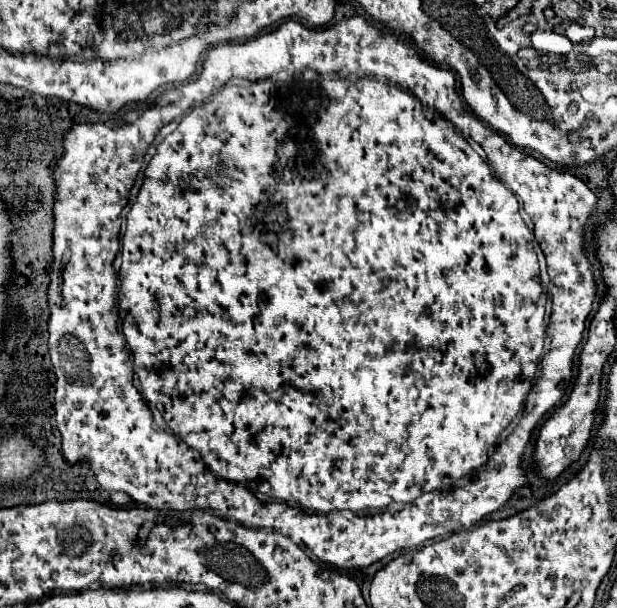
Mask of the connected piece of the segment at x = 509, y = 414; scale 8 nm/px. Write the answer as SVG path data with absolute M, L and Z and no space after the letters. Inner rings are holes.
M353 16L353 18L347 18L347 20L343 20L343 22L339 22L339 24L335 24L335 26L327 26L327 28L307 28L307 26L303 26L303 24L299 24L299 22L295 22L295 20L287 20L287 22L283 22L283 24L279 24L279 26L277 26L277 28L275 28L275 30L273 30L273 32L265 32L265 34L259 34L259 36L257 36L257 38L253 38L253 40L249 40L249 42L243 42L243 44L239 44L239 42L227 42L227 41L226 41L226 42L221 42L221 43L219 43L219 44L217 44L217 45L215 45L215 46L213 46L213 47L211 47L211 48L209 48L209 49L207 49L207 50L206 50L206 51L205 51L205 52L204 52L204 53L203 53L203 54L202 54L202 55L201 55L201 56L202 56L202 58L201 58L201 62L200 62L200 63L198 63L198 62L197 62L197 68L196 68L196 72L195 72L195 75L194 75L194 74L193 74L193 76L191 76L191 78L190 78L190 79L189 79L189 81L187 81L187 82L189 82L189 84L187 84L187 82L186 82L186 83L185 83L185 84L181 84L181 85L178 85L178 86L170 86L170 89L169 89L169 90L167 90L167 91L165 91L165 92L164 92L164 93L163 93L163 94L162 94L162 95L161 95L161 96L160 96L160 97L158 97L158 98L157 98L157 100L156 100L156 101L154 101L154 102L143 102L143 103L136 103L136 104L135 104L135 105L132 105L132 109L131 109L131 105L127 105L127 106L124 106L124 108L122 108L122 109L121 109L121 110L120 110L120 114L118 114L118 116L117 116L117 115L116 115L116 116L115 116L115 117L114 117L114 118L112 118L112 119L110 119L110 120L107 120L107 121L105 121L105 122L95 122L95 124L73 124L73 126L71 126L71 128L69 128L69 130L67 130L67 134L65 134L65 136L63 136L63 152L65 152L65 154L69 154L69 156L61 156L61 158L59 158L59 160L57 160L57 164L55 164L55 170L53 170L53 176L55 176L55 186L57 186L57 190L55 190L55 206L53 206L53 218L55 218L55 226L53 226L53 262L51 262L51 266L49 266L49 270L47 270L47 274L49 274L49 288L47 288L47 300L49 300L49 312L51 312L51 316L49 316L49 354L51 354L51 362L53 362L53 368L55 368L55 376L57 376L57 384L55 384L55 388L57 388L57 392L55 392L55 412L57 412L57 416L55 416L55 419L56 419L56 422L57 422L57 428L59 428L59 432L61 432L61 436L63 436L63 456L65 456L65 460L67 460L67 462L69 462L69 464L77 464L77 462L87 462L87 464L89 464L89 468L91 468L91 470L93 470L93 472L95 472L95 476L97 476L97 482L99 482L99 484L101 484L101 488L103 488L103 490L107 490L107 492L125 492L125 494L129 494L129 496L131 496L131 498L133 498L133 502L137 502L137 504L143 504L143 506L147 506L147 508L153 508L153 510L157 510L157 511L161 511L161 510L177 510L177 512L187 512L187 510L209 510L209 508L211 508L211 512L213 512L213 514L215 514L215 516L219 516L219 518L225 518L225 520L229 520L229 522L237 522L237 524L243 524L243 526L247 526L247 528L267 528L267 530L275 530L275 532L281 532L281 534L285 534L285 536L289 536L289 538L293 538L293 540L295 540L295 542L301 542L301 544L305 544L305 546L307 546L307 548L309 548L309 550L311 550L311 552L313 552L313 554L315 554L315 556L317 556L317 558L319 558L319 560L321 560L321 562L325 562L325 564L329 564L329 566L333 566L333 568L341 568L341 570L351 570L351 568L367 568L367 566L371 566L371 564L375 564L375 562L379 562L379 560L383 560L383 558L387 558L387 556L391 556L391 554L395 554L395 552L399 552L399 550L403 550L403 548L421 548L421 546L423 546L423 544L425 544L425 542L427 542L427 540L433 540L433 538L439 538L439 536L445 536L445 534L455 534L455 532L465 532L465 530L471 530L471 528L473 528L473 526L477 526L477 524L479 524L479 522L481 522L481 520L483 520L483 518L485 518L485 516L487 516L487 514L491 514L491 512L497 512L497 510L501 510L501 508L503 508L503 506L505 506L505 504L507 504L507 500L509 500L509 498L511 498L511 496L513 496L513 492L517 492L517 490L519 490L519 488L523 488L523 486L525 486L525 484L527 484L527 472L525 472L525 468L523 468L523 464L521 464L521 462L523 462L523 452L525 452L525 448L527 448L527 442L529 442L529 436L531 436L531 432L533 432L533 428L535 428L535 426L537 426L537 424L539 424L539 420L541 420L541 418L543 418L543 416L545 416L545 414L547 414L547 410L551 410L551 408L553 408L553 406L557 406L557 404L559 404L559 403L560 403L560 402L561 402L561 400L562 400L562 399L563 399L563 398L564 398L564 396L565 396L565 384L563 384L563 383L561 383L561 382L569 382L569 383L570 383L570 380L571 380L571 378L572 378L572 376L573 376L573 356L575 356L575 350L577 350L577 346L579 346L579 344L581 344L581 340L583 340L583 330L585 330L585 320L587 320L587 316L589 316L589 312L591 312L591 308L593 308L593 302L595 302L595 300L597 300L597 282L595 282L595 276L593 276L593 268L591 268L591 262L589 262L589 258L587 258L587 250L585 250L585 246L587 246L587 242L585 242L585 226L587 226L587 220L589 220L589 218L591 218L591 214L593 214L593 212L595 212L595 210L597 210L597 196L595 196L595 194L593 194L593 192L591 192L591 190L589 190L589 188L587 188L587 186L585 186L585 182L581 182L581 180L579 180L579 178L575 178L575 176L573 176L573 174L569 174L569 172L565 172L565 170L561 170L561 172L559 172L559 170L553 170L553 168L549 168L549 166L545 166L545 164L543 164L543 162L539 162L539 160L537 160L537 158L533 158L533 156L527 156L527 154L525 154L525 152L521 152L521 150L517 150L517 148L515 148L515 146L511 146L511 144L509 144L509 142L507 142L507 138L505 138L505 136L503 136L503 134L499 134L499 132L495 132L495 130L493 130L493 128L491 128L491 126L489 126L489 124L487 124L487 122L483 122L483 120L479 120L479 118L477 118L477 116L475 116L475 114L473 114L473 112L471 112L471 110L469 110L469 108L467 108L467 106L465 106L465 104L463 104L463 100L461 100L461 98L459 98L459 94L457 94L457 86L455 86L455 76L453 76L453 74L451 74L451 72L449 72L449 70L445 70L445 68L437 68L437 66L433 66L433 64L431 64L431 62L427 62L427 60L425 60L425 58L423 58L423 56L421 56L421 54L419 54L419 52L417 52L417 50L415 50L415 48L413 48L413 46L409 46L409 44L407 44L407 42L405 42L405 40L401 40L401 38L399 38L399 36L395 36L395 34L391 34L391 32L387 32L387 30L383 30L383 28L379 28L379 26L375 26L375 24L371 24L371 22L367 22L367 20L365 20L365 18L363 18L363 16ZM314 70L315 70L315 80L317 80L317 82L315 82L315 84L307 84L307 82L293 82L293 81L294 81L294 80L295 80L295 79L296 79L296 77L298 77L298 74L297 74L297 72L301 72L301 73L302 73L302 74L303 74L303 73L308 73L308 74L309 74L309 73L314 73ZM172 121L175 121L175 122L177 122L177 123L178 123L178 126L177 126L177 128L175 128L175 130L173 130L173 132L171 132L171 133L170 133L170 134L169 134L169 136L167 136L167 138L165 138L165 139L164 139L164 140L163 140L163 142L161 142L161 143L160 143L160 144L159 144L159 146L156 146L156 152L155 152L155 154L154 154L154 155L153 155L153 156L152 156L152 157L149 157L149 156L147 156L147 157L146 157L146 155L145 155L145 152L147 152L147 148L149 148L149 144L151 144L151 143L152 143L152 145L153 145L153 142L154 142L154 140L153 140L153 138L156 138L156 137L157 137L157 136L158 136L158 135L159 135L159 136L160 136L160 137L163 137L163 133L157 133L157 132L159 132L159 128L162 128L162 127L164 127L164 126L165 126L165 125L167 125L167 124L169 124L169 123L171 123L171 122L172 122ZM145 161L147 161L147 162L148 162L148 165L147 165L147 167L146 167L146 168L145 168L145 170L143 170L143 171L144 171L144 177L143 177L143 184L142 184L142 186L141 186L141 188L140 188L140 190L139 190L139 194L137 194L137 197L136 197L136 199L135 199L135 200L134 200L134 201L133 201L133 203L132 203L132 204L131 204L131 207L129 207L129 208L130 208L130 210L129 210L129 212L128 212L128 214L127 214L127 216L126 216L126 229L125 229L125 231L124 231L124 233L123 233L123 234L122 234L122 235L120 235L120 234L119 234L119 230L121 230L121 225L122 225L122 217L121 217L121 213L122 213L122 212L123 212L123 208L125 208L125 206L127 206L127 200L129 200L129 190L131 190L131 188L133 188L133 184L135 184L135 180L137 180L137 176L139 176L139 172L141 172L141 164L143 164L143 166L145 166L145 165L144 165L144 162L145 162ZM119 253L120 253L120 254L121 254L121 256L122 256L122 260L123 260L123 264L121 264L121 272L119 272L119 276L121 276L121 290L119 290L119 316L121 316L121 322L123 322L123 327L122 327L122 332L123 332L123 334L124 334L124 336L125 336L125 337L124 337L124 336L123 336L123 334L119 334L119 332L117 332L117 312L115 312L115 302L113 302L113 300L115 300L115 296L117 296L117 288L115 288L115 280L117 280L117 278L115 278L115 272L113 272L113 260L115 260L115 254L119 254ZM540 278L551 278L551 282L549 282L549 288L547 288L547 294L549 294L549 296L551 296L551 300L553 300L553 314L551 314L551 322L549 322L549 326L547 326L547 324L545 324L545 320L543 320L543 318L545 318L545 302L547 302L547 294L545 294L545 290L543 290L543 286L541 286L541 280L540 280ZM545 334L549 334L549 338L551 338L551 348L549 348L549 352L547 352L547 354L545 354L545 356L543 356L543 342L545 342ZM133 371L134 371L134 372L135 372L135 374L136 374L136 375L137 375L137 376L139 376L139 382L140 382L140 386L141 386L141 392L142 392L142 394L143 394L143 396L141 396L141 392L139 392L139 390L137 390L137 388L135 388L135 386L133 386ZM143 397L144 397L144 398L145 398L145 400L147 400L147 402L149 402L149 404L151 404L151 406L155 406L155 408L157 408L157 410L159 410L159 412L161 412L161 416L163 416L163 420L165 420L165 422L167 422L167 426L169 426L169 430L171 430L171 432L173 432L173 434L175 434L175 436L177 436L177 438L179 438L179 440L181 440L181 442L185 442L185 444L187 444L187 446L189 446L189 448L187 448L187 446L185 446L185 444L183 444L183 450L181 450L181 446L179 446L179 442L177 442L177 438L175 438L175 436L173 436L173 434L169 434L169 432L165 432L165 430L161 430L161 428L159 428L159 426L157 426L157 424L155 424L155 422L153 422L153 416L151 416L151 410L149 410L149 406L147 406L147 404L145 404L145 400L143 400ZM525 398L527 398L527 404L525 404L525 414L523 414L523 420L521 420L521 422L519 422L519 421L520 421L520 419L521 419L521 417L522 417L522 415L519 415L519 417L518 417L518 418L515 418L515 416L517 416L517 414L519 414L519 412L521 412L521 410L523 410L523 402L525 402ZM510 432L511 432L511 436L507 436L507 438L505 438L505 440L501 440L501 442L499 442L499 436L501 436L501 434L509 434L509 433L510 433ZM495 442L499 442L499 446L497 446L497 450L495 450L495 454L493 454L493 462L491 462L491 464L489 464L489 468L487 468L487 470L481 470L481 472L477 472L477 468L481 468L481 466L483 466L483 468L485 468L485 464L487 464L487 458L489 458L489 450L491 450L491 448L495 448ZM473 472L477 472L477 476L475 476L475 480L473 480L473 482L469 482L469 484L467 484L467 486L463 486L463 488L455 488L455 490L451 490L451 492L429 492L429 494L425 494L425 492L427 492L427 490L445 490L445 488L449 488L449 486L453 486L453 484L455 484L455 482L459 482L459 480L461 480L461 478L465 478L465 476L469 476L469 474L473 474ZM251 490L253 490L253 492L261 492L261 494L265 494L265 496L269 496L269 498L279 498L279 500L283 500L283 502L289 502L289 504L291 504L291 506L299 506L299 508L305 508L305 510L313 510L313 512L317 512L317 514L307 514L307 512L303 512L303 510L297 510L297 508L295 508L295 510L293 510L293 508L291 508L291 506L287 506L287 504L283 504L283 502L267 502L267 504L265 504L265 502L261 502L261 500L259 500L259 498L257 498L257 496L255 496L255 494L251 494ZM391 502L413 502L413 504L411 504L411 506L405 506L405 508L403 508L403 510L401 510L401 512L381 512L381 514L355 514L355 512L369 512L369 510L381 510L381 508L387 508L387 506L389 506L389 504L391 504ZM403 534L431 534L431 538L423 538L423 542L411 542L411 538L403 538Z

